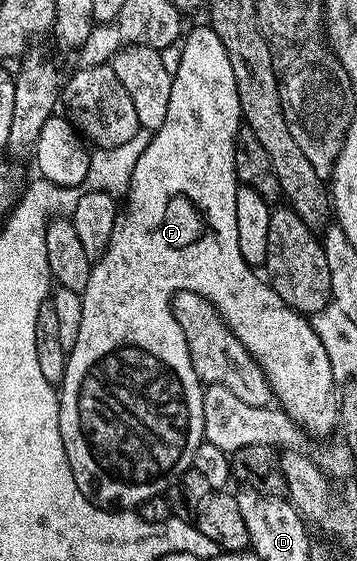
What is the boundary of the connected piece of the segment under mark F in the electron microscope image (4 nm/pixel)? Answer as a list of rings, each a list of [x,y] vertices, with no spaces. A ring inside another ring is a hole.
[[[207,24],[200,25],[197,29],[187,30],[183,38],[181,49],[181,62],[176,74],[172,75],[172,86],[170,87],[170,104],[166,107],[166,123],[153,132],[148,141],[146,151],[138,155],[138,163],[134,163],[132,178],[128,184],[126,200],[119,210],[114,223],[113,234],[110,237],[108,249],[92,266],[90,279],[86,283],[84,292],[80,294],[82,299],[82,327],[78,327],[78,340],[74,347],[67,350],[68,362],[64,372],[64,380],[58,389],[60,398],[60,434],[66,451],[66,459],[70,463],[70,471],[74,471],[74,483],[86,495],[89,501],[99,505],[101,509],[114,509],[117,511],[135,510],[141,503],[151,497],[159,497],[167,494],[168,488],[181,477],[185,471],[192,468],[194,451],[198,451],[200,445],[188,445],[184,441],[184,409],[172,409],[172,385],[152,385],[152,373],[140,373],[140,369],[112,369],[112,345],[144,345],[144,349],[152,349],[152,329],[148,325],[156,325],[156,333],[160,333],[160,325],[168,329],[172,325],[174,315],[172,314],[172,295],[185,289],[202,295],[220,313],[220,318],[228,324],[228,330],[246,347],[246,351],[260,364],[264,372],[264,378],[272,388],[273,398],[278,402],[279,408],[300,425],[308,434],[309,438],[328,437],[332,428],[338,425],[338,382],[332,377],[331,369],[327,366],[323,347],[320,339],[312,329],[312,322],[303,313],[298,313],[290,308],[283,299],[278,296],[271,285],[259,272],[253,271],[242,259],[242,251],[238,251],[238,219],[236,218],[236,191],[238,182],[236,180],[236,168],[234,167],[234,147],[236,138],[239,137],[242,128],[240,115],[240,104],[238,103],[238,87],[234,87],[234,70],[230,67],[230,58],[226,56],[226,47],[222,47],[222,39]]]

